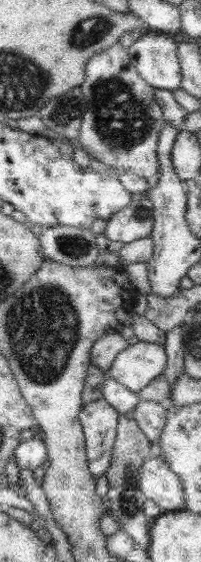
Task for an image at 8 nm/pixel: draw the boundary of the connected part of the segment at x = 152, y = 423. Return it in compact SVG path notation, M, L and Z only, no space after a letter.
M139 399L132 410L134 421L150 443L158 442L165 424L165 409L158 402Z

